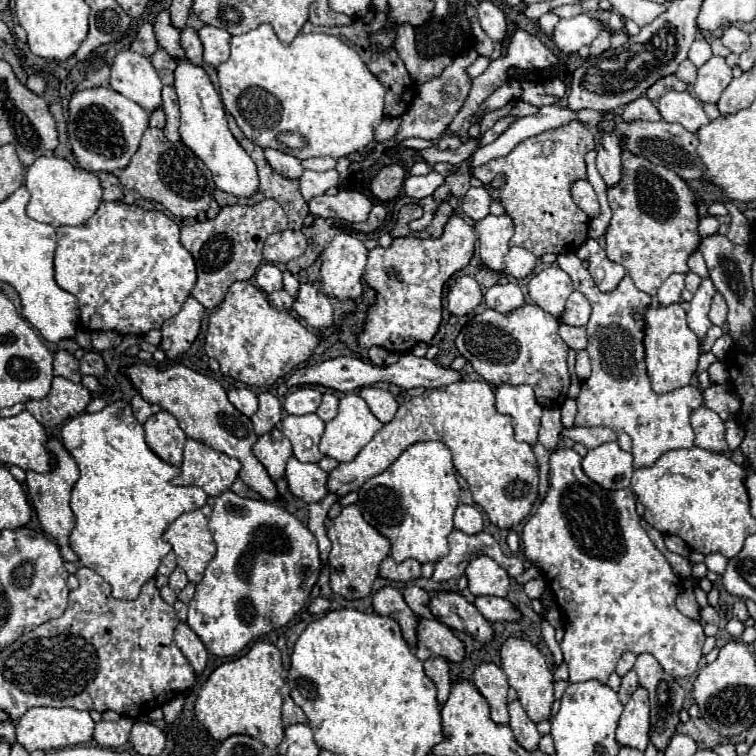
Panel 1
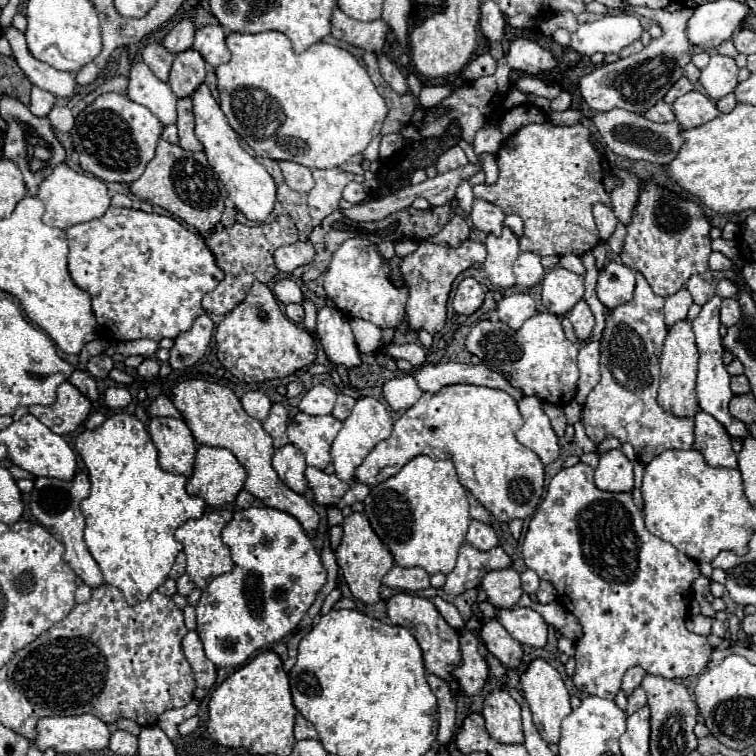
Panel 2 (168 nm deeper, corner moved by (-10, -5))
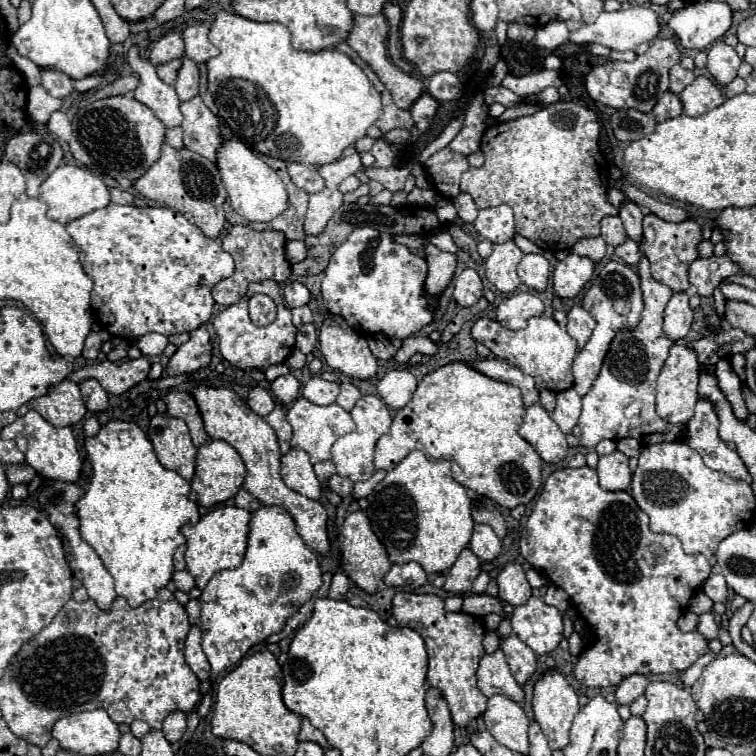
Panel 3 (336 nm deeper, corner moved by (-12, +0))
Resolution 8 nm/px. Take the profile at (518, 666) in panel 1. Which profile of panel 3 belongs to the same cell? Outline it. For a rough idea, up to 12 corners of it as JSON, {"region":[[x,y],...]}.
{"region":[[560,672],[534,684],[532,708],[550,748],[568,744],[580,706]]}

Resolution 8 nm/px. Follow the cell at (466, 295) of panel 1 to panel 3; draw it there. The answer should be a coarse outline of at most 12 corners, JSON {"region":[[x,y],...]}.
{"region":[[464,270],[454,284],[454,300],[474,306],[482,296],[476,270]]}

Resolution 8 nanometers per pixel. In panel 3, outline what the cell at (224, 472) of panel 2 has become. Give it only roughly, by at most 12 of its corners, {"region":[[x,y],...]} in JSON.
{"region":[[224,440],[198,448],[192,496],[202,506],[230,500],[246,466]]}

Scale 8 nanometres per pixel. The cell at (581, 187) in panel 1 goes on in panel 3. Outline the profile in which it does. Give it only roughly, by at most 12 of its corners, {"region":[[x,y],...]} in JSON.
{"region":[[618,216],[602,220],[602,238],[610,246],[626,240]]}

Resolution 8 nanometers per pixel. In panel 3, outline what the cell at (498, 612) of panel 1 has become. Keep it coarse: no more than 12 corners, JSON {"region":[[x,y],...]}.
{"region":[[532,596],[512,612],[514,634],[536,654],[562,640],[562,614]]}

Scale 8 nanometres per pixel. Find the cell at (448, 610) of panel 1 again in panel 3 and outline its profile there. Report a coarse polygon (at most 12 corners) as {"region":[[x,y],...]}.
{"region":[[518,638],[500,640],[500,650],[518,684],[536,670],[536,654]]}

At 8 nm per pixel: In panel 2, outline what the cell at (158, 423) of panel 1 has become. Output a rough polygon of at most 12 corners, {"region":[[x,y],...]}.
{"region":[[152,417],[158,465],[190,477],[196,441],[174,417]]}

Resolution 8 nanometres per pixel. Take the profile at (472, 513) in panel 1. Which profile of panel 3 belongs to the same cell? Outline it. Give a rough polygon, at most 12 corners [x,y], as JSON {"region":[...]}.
{"region":[[476,524],[470,550],[484,562],[500,554],[500,538],[488,524]]}

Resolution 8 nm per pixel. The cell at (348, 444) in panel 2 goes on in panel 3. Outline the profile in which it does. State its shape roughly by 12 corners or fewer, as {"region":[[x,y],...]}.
{"region":[[362,396],[350,416],[356,430],[332,446],[342,478],[368,480],[374,446],[390,430],[390,408]]}

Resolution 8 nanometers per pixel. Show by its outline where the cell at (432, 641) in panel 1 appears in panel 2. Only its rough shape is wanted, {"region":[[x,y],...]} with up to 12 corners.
{"region":[[460,631],[462,665],[454,671],[466,695],[480,695],[488,665],[478,637]]}

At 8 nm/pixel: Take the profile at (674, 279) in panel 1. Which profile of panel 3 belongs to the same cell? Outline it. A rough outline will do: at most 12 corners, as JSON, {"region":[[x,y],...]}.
{"region":[[686,292],[672,294],[664,310],[670,340],[690,332],[694,312]]}

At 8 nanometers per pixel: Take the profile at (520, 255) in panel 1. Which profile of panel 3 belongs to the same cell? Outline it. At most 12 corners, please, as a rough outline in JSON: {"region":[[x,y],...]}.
{"region":[[526,254],[518,276],[528,288],[544,292],[550,264],[542,254]]}

